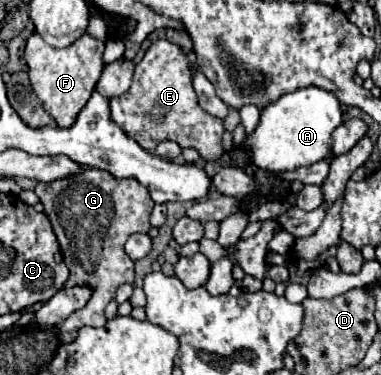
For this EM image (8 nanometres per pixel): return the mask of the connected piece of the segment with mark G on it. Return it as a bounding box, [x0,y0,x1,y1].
[35,168,155,342]

